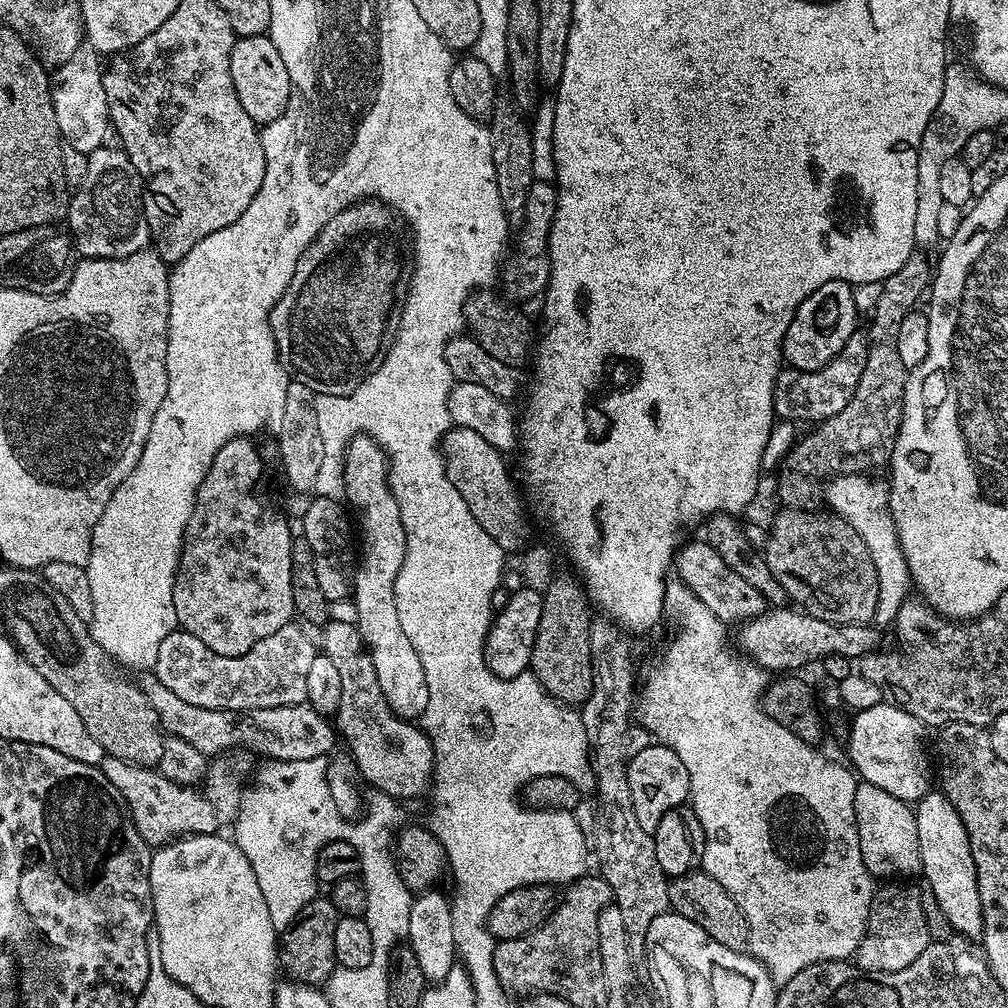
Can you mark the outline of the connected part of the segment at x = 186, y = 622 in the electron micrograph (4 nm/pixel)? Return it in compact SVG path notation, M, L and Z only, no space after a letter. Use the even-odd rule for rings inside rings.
M239 436L226 442L226 446L214 454L214 462L196 491L172 591L177 625L210 646L214 654L223 656L246 654L246 650L258 646L262 638L270 638L270 634L282 630L282 626L293 623L296 610L292 585L294 533L287 518L267 508L256 493L260 488L260 475L264 472L264 460L254 441Z

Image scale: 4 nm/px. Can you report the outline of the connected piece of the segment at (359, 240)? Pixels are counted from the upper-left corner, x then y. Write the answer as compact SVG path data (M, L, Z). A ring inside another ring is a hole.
M364 202L359 206L353 206L334 214L330 222L314 238L314 247L308 256L305 256L304 263L300 263L299 275L296 275L295 284L292 284L291 292L283 295L282 299L272 308L270 314L270 325L273 332L274 342L278 342L280 353L285 359L290 358L287 363L287 371L291 379L310 386L310 390L317 394L326 396L349 396L364 381L364 377L370 372L376 371L382 357L386 352L386 339L384 335L388 332L388 315L392 312L392 304L399 305L402 300L402 293L406 288L406 264L404 268L404 232L397 213L387 206L381 206L376 202Z

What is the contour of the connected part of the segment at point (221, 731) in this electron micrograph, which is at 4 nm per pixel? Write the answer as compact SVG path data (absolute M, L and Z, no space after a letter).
M154 678L143 681L142 687L144 697L160 719L161 729L169 736L177 736L190 742L190 746L198 746L198 750L202 750L209 758L228 754L233 750L243 750L257 757L269 756L267 759L272 762L296 762L299 759L327 757L328 751L335 746L336 740L338 741L333 721L315 712L307 703L254 710L237 718L230 712L190 706L188 702L182 702L178 694L166 690L166 686L162 686L162 682Z

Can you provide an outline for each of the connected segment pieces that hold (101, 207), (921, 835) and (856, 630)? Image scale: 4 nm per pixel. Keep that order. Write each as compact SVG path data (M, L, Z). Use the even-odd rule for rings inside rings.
M101 146L87 153L88 181L84 184L84 192L77 191L68 205L67 231L77 253L89 260L121 260L145 251L150 244L144 217L144 182L123 147L108 147Z
M940 790L927 792L915 805L914 811L918 826L918 846L921 850L922 876L928 879L927 887L934 894L953 933L967 936L973 942L979 941L984 935L984 915L978 894L974 858L962 818Z
M786 608L781 613L756 616L743 625L741 646L743 653L765 671L794 672L800 670L796 668L812 662L819 663L828 656L859 659L881 645L878 633L872 626L822 622L805 612Z

